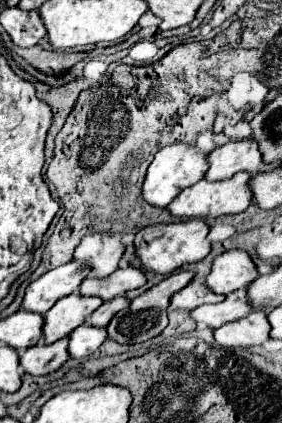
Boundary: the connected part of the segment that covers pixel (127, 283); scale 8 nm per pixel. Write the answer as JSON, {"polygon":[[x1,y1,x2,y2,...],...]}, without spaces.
{"polygon":[[120,267,116,269,112,275,104,277,104,279,90,279,86,277,82,281,82,285,78,287,80,295,84,297,100,297,102,301,110,301,114,297,124,295,126,291,144,287,146,277,140,269,134,267]]}

